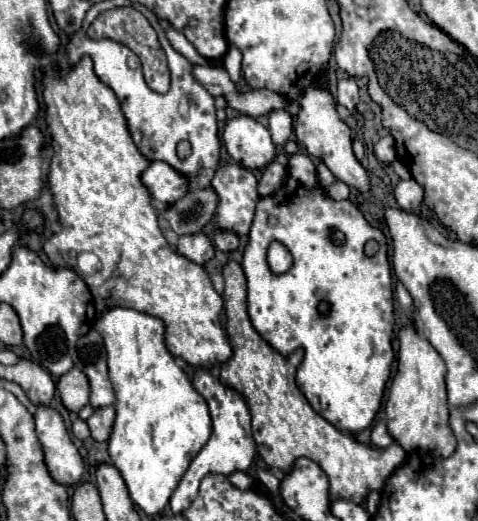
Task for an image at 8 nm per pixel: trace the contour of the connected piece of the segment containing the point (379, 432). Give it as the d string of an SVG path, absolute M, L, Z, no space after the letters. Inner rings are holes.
M386 423L374 425L374 429L372 429L372 433L370 433L370 439L372 439L372 443L378 445L378 447L388 447L388 445L394 443L394 439L392 439L392 437L388 435L388 431L386 431ZM382 439L386 439L386 443L382 443Z

